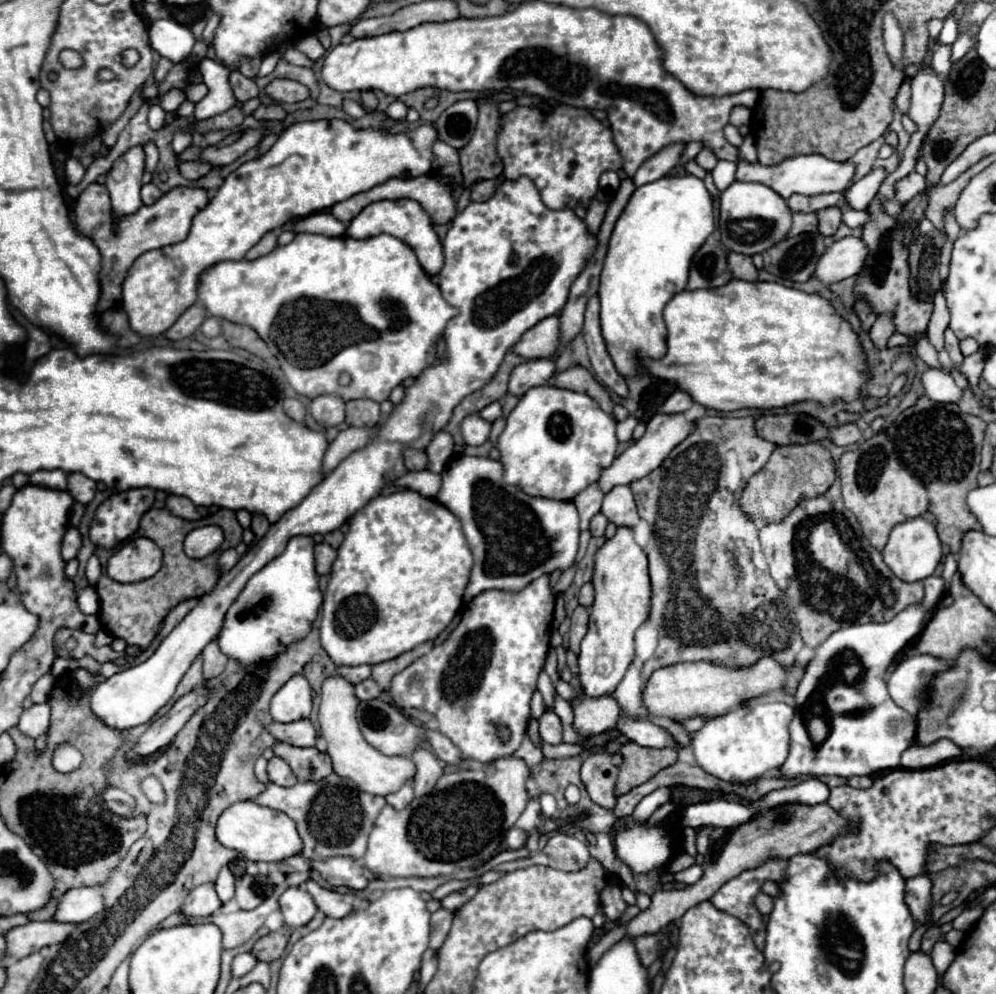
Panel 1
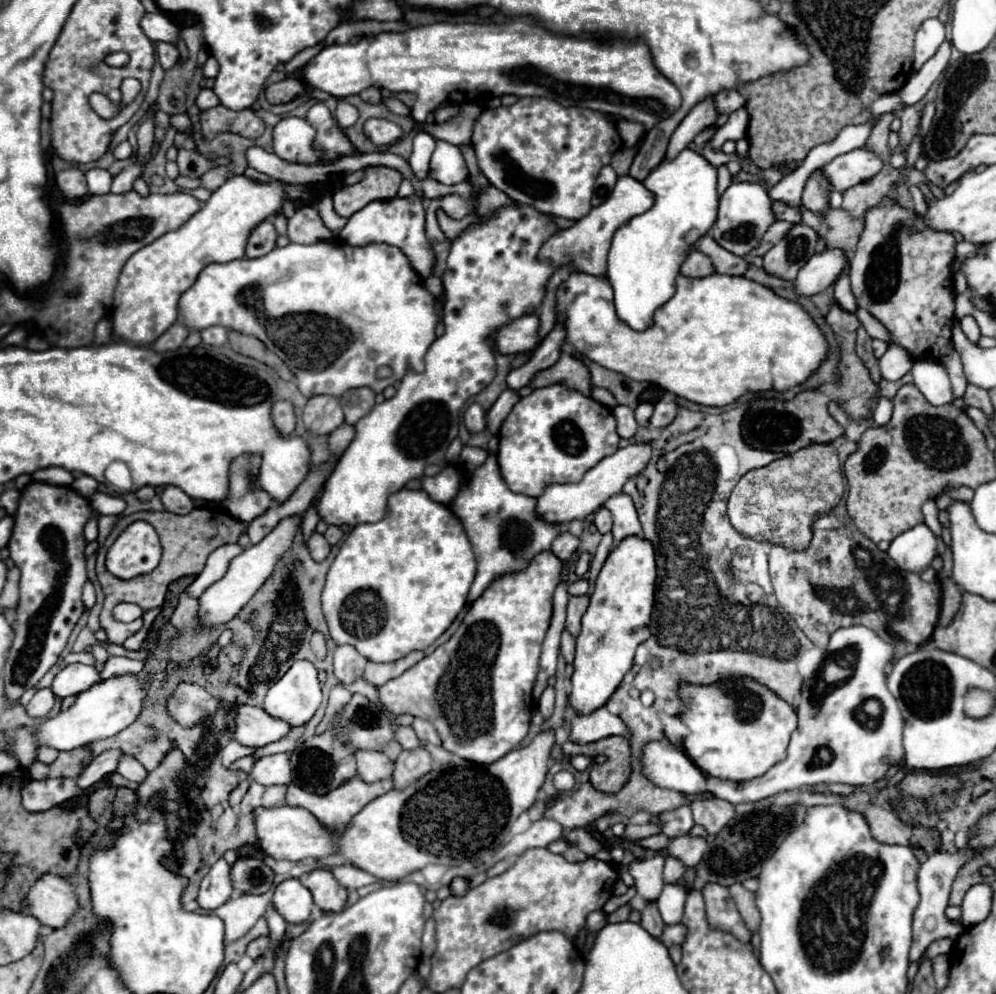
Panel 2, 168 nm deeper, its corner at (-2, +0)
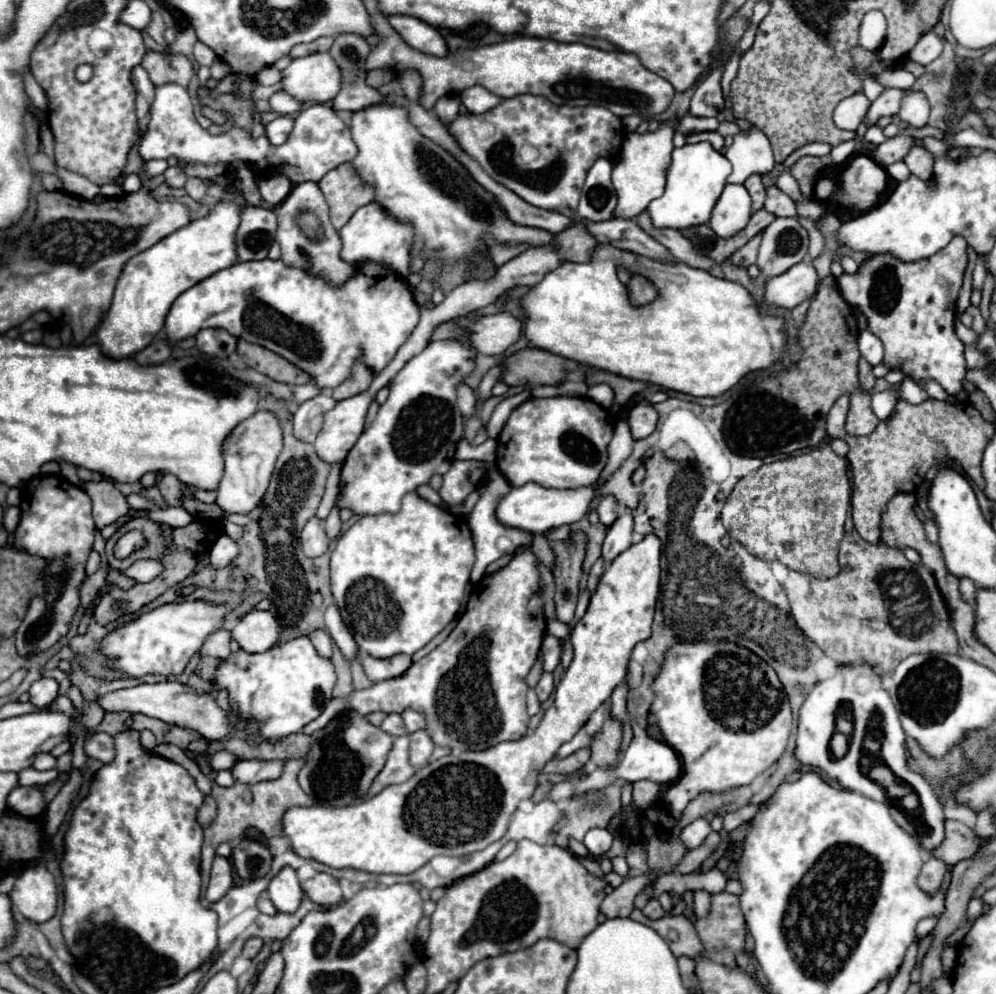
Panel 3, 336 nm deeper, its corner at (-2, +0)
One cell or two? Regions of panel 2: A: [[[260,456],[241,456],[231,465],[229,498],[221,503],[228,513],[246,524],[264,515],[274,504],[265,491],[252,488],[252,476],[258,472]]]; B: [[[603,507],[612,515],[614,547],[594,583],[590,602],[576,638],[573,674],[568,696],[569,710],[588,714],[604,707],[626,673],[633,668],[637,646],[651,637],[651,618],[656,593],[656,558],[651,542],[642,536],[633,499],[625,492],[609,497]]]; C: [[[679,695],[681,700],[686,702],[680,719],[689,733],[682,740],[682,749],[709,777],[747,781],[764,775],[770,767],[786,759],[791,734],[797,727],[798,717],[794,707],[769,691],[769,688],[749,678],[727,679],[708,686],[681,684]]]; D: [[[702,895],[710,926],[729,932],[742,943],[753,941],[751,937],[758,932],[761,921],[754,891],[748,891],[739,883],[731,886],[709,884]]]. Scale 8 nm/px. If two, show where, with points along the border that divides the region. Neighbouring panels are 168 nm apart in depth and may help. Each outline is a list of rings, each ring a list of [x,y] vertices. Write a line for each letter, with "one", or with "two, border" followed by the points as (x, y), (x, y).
A: one
B: two, border (641, 536), (631, 534), (625, 536), (614, 545)
C: one
D: two, border (728, 886), (728, 891), (733, 898), (736, 909), (745, 925), (753, 934)

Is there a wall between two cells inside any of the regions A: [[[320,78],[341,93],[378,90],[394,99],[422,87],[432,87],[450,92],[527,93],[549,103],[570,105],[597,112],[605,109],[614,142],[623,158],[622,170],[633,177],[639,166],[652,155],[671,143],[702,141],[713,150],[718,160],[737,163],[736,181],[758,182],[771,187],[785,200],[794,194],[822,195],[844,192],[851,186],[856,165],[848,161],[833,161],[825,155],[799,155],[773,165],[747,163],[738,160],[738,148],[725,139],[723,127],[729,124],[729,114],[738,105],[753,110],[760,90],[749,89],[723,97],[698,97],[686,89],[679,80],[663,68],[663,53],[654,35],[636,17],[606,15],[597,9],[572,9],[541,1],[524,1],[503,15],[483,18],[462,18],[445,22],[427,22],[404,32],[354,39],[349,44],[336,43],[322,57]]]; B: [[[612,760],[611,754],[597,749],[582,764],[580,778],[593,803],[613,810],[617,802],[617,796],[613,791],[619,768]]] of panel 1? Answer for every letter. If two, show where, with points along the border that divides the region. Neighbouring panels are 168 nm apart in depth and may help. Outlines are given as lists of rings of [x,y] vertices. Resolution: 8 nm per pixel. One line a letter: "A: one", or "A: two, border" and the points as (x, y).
A: one
B: one

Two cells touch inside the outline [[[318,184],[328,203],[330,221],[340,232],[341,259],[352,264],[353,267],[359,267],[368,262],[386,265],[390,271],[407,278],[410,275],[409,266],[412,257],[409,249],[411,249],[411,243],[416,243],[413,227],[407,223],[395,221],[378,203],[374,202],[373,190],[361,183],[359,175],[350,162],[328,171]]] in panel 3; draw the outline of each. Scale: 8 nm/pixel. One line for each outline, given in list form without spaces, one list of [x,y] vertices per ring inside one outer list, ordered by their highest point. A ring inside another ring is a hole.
[[[350,162],[328,171],[318,184],[328,203],[330,221],[337,230],[341,230],[359,208],[374,202],[373,190],[361,183]]]
[[[371,202],[359,208],[339,232],[342,241],[340,257],[346,263],[352,264],[353,267],[359,267],[368,262],[378,263],[386,265],[390,271],[401,277],[407,278],[410,275],[412,253],[409,254],[409,249],[411,249],[411,243],[416,243],[413,227],[407,223],[395,221],[378,203]]]

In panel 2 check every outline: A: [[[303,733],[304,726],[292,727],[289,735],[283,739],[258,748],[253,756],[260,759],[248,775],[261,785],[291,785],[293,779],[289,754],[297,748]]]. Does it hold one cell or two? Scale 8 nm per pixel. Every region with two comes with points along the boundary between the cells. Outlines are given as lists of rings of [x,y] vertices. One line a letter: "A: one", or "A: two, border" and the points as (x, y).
A: two, border (288, 754), (286, 752), (275, 752), (259, 757)

